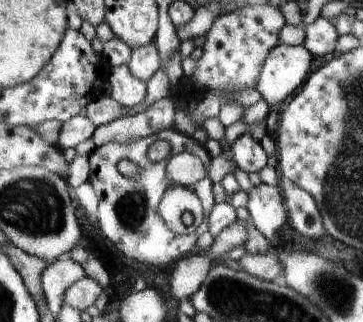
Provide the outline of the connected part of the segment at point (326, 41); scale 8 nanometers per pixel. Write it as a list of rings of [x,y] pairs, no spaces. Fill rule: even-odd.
[[[319,16],[315,22],[305,27],[302,44],[312,56],[334,53],[338,40],[337,30],[328,19]]]

